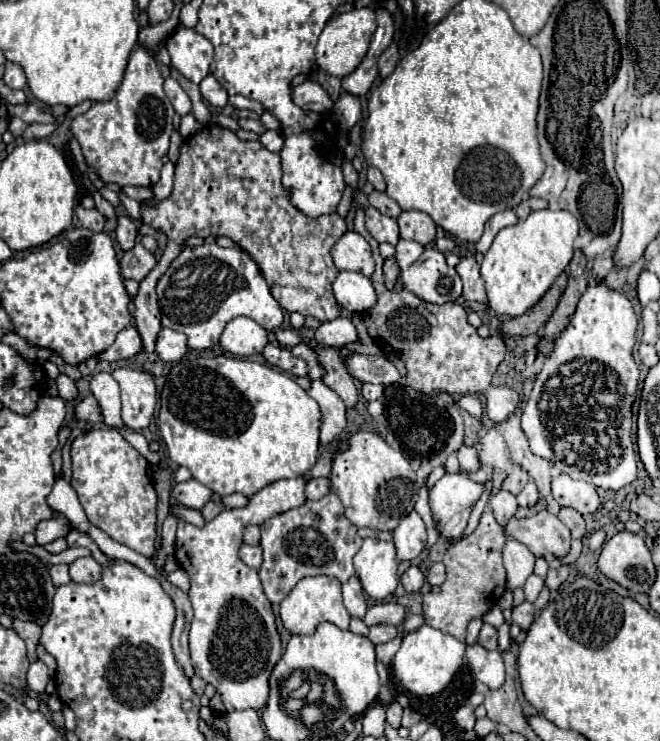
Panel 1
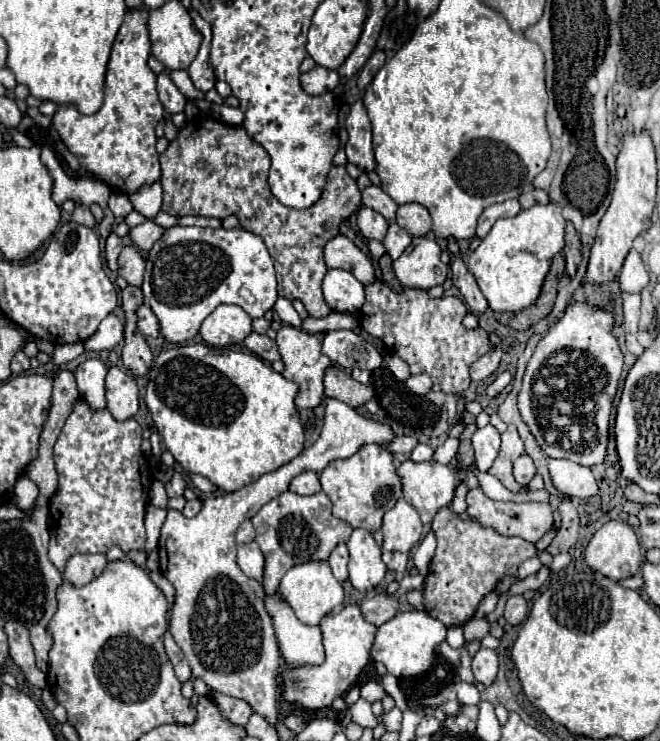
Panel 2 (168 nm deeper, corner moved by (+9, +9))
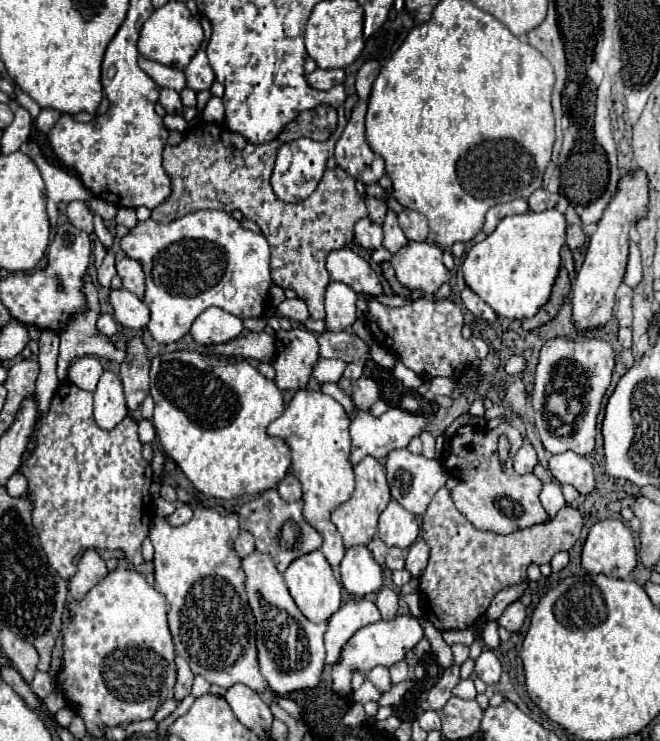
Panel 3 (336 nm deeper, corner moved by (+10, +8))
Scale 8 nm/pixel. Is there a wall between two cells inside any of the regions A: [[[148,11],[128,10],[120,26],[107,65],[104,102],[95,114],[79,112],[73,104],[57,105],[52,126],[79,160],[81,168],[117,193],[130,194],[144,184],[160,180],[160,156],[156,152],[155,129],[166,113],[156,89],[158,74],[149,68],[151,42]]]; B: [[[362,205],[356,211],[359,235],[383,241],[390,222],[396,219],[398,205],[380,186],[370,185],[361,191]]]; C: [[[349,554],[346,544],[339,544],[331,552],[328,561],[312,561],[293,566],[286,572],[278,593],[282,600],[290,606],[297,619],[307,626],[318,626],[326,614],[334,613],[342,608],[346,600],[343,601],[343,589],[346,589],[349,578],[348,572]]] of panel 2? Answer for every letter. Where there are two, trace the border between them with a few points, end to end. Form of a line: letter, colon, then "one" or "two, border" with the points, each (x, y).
A: one
B: two, border (361, 205), (367, 205), (375, 209), (389, 223)
C: two, border (328, 561), (327, 563), (332, 575), (344, 585)

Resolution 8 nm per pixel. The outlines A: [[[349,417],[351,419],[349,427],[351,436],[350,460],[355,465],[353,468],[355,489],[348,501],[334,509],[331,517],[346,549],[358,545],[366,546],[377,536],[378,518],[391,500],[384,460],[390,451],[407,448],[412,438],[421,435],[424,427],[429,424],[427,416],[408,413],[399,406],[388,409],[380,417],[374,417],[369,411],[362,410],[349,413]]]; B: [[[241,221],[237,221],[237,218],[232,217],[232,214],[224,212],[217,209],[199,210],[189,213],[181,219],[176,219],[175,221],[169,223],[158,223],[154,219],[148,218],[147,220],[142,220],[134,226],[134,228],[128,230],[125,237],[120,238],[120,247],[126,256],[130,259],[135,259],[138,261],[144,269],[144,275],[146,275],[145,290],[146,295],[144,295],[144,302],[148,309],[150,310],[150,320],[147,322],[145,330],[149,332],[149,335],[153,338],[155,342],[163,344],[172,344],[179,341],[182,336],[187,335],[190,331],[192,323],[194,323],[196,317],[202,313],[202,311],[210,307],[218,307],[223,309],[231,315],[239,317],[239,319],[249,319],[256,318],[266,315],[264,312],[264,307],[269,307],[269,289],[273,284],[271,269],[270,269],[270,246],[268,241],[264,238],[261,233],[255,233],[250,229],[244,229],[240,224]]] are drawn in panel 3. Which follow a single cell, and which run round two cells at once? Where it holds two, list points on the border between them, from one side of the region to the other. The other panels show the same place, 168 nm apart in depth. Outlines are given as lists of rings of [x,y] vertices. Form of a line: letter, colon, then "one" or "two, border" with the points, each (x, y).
A: two, border (383, 461), (368, 455), (364, 456), (355, 465)
B: one

